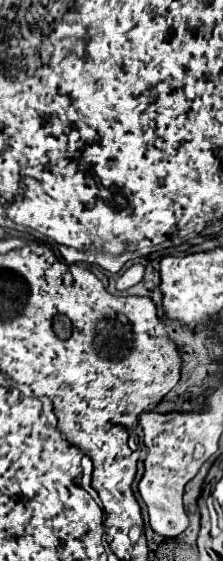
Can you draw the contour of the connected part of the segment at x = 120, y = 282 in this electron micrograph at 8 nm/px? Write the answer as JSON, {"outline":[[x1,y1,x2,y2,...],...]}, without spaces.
{"outline":[[141,263,131,265,131,267,117,279,117,289,123,291,123,289,129,289,129,287,137,285,137,283,143,279,143,271,145,271,145,267,143,267]]}

